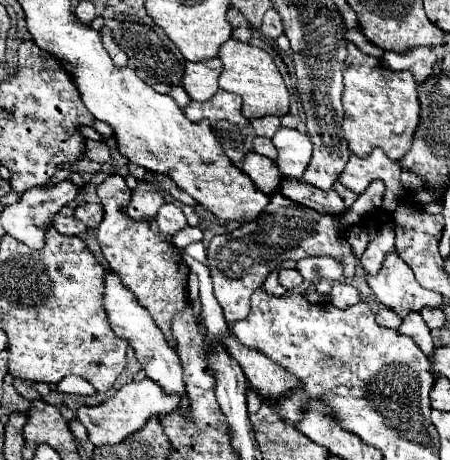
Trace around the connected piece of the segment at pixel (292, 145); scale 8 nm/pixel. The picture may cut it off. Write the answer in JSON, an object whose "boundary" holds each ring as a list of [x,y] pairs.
{"boundary":[[[280,127],[276,131],[272,143],[278,149],[278,159],[276,159],[278,169],[284,175],[300,181],[310,163],[310,157],[312,157],[312,143],[310,143],[308,135],[296,131],[296,129]]]}

